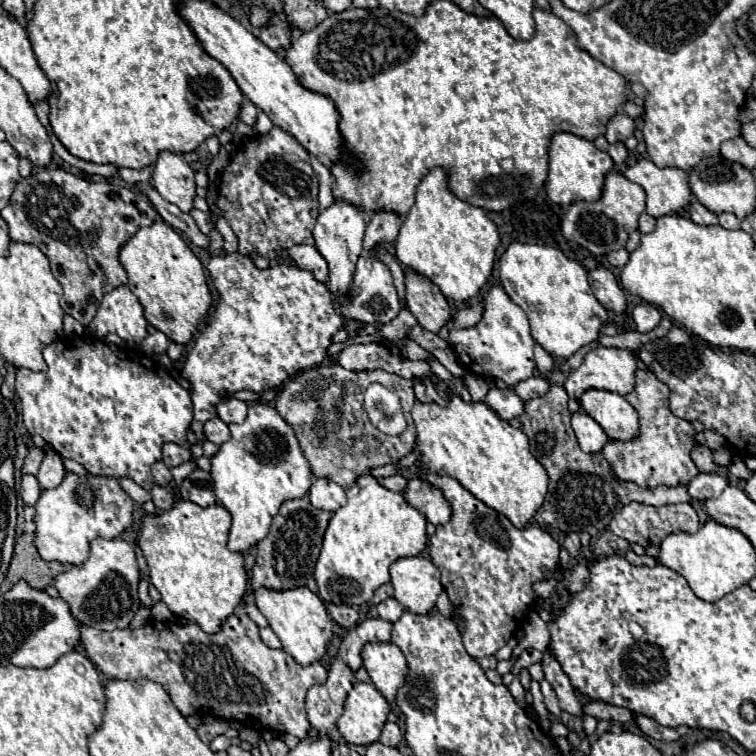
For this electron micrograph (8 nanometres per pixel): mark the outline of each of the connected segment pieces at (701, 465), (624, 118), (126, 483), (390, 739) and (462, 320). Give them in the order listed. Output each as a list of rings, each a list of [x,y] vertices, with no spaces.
[[[695,445],[693,449],[691,449],[691,459],[693,459],[693,463],[697,465],[697,469],[701,471],[701,473],[709,473],[709,471],[715,471],[717,469],[717,465],[713,463],[713,459],[711,459],[711,449],[709,447],[705,447],[705,445]]]
[[[619,111],[619,113],[615,113],[615,115],[609,119],[605,137],[607,137],[607,141],[609,141],[609,143],[625,141],[627,137],[631,137],[631,135],[633,135],[633,129],[635,129],[635,121],[633,121],[627,113]]]
[[[119,479],[119,483],[121,483],[123,491],[125,491],[137,505],[143,505],[143,503],[151,501],[149,491],[145,491],[143,487],[139,487],[135,481],[131,481],[131,479]]]
[[[385,723],[379,741],[381,741],[383,745],[387,745],[387,747],[397,747],[397,745],[403,741],[403,733],[401,733],[399,725],[397,725],[397,723]]]
[[[475,303],[473,307],[461,309],[459,313],[455,313],[453,323],[455,323],[457,327],[473,327],[473,325],[477,325],[477,323],[481,321],[483,309],[485,309],[485,303]]]

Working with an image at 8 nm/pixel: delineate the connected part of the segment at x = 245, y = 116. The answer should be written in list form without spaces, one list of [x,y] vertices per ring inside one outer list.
[[[245,99],[241,105],[241,111],[239,111],[239,121],[247,123],[247,125],[255,125],[255,119],[257,119],[257,107]]]

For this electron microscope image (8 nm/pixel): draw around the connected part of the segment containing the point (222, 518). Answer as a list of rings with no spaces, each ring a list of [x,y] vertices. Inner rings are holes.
[[[177,501],[165,513],[143,515],[137,533],[137,545],[141,547],[143,557],[149,565],[149,579],[155,585],[155,589],[161,593],[161,599],[175,615],[187,621],[195,621],[205,633],[217,633],[221,629],[223,619],[235,611],[247,589],[243,555],[231,553],[227,549],[229,527],[231,527],[231,513],[223,505],[215,503],[203,509],[191,501]]]

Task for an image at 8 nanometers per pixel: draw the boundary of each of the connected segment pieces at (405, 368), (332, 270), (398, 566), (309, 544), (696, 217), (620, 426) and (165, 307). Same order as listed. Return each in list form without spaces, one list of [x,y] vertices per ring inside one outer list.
[[[351,343],[347,345],[335,359],[337,365],[349,369],[349,371],[375,371],[375,369],[383,369],[395,375],[401,375],[405,379],[409,379],[411,375],[415,377],[431,377],[433,383],[443,383],[437,375],[431,375],[431,367],[421,365],[421,361],[409,361],[409,359],[401,359],[397,355],[393,355],[389,349],[385,347],[377,347],[377,343]]]
[[[335,201],[329,209],[325,209],[319,215],[315,229],[313,229],[315,247],[329,265],[329,279],[325,281],[325,285],[331,291],[331,295],[339,297],[343,303],[349,301],[349,287],[353,283],[355,263],[363,251],[363,233],[365,233],[365,221],[361,213],[353,205],[343,203],[343,201]]]
[[[403,557],[391,565],[391,583],[395,599],[417,615],[427,615],[443,591],[439,583],[441,573],[423,557]]]
[[[301,497],[301,499],[285,501],[279,513],[273,517],[267,537],[257,543],[257,559],[251,571],[253,589],[259,589],[259,587],[291,589],[291,587],[305,585],[307,579],[313,575],[313,567],[321,551],[327,523],[329,523],[329,517],[321,509],[313,507],[309,499]]]
[[[693,201],[689,205],[689,219],[697,225],[717,225],[717,215],[705,209],[699,201]]]
[[[589,389],[579,399],[581,407],[591,415],[607,433],[609,439],[629,441],[639,435],[637,411],[625,401],[625,397],[611,391]]]
[[[157,221],[151,227],[141,227],[121,247],[119,259],[129,275],[129,289],[139,297],[145,309],[145,319],[165,333],[169,341],[187,345],[213,303],[203,265],[189,245],[167,223]]]

